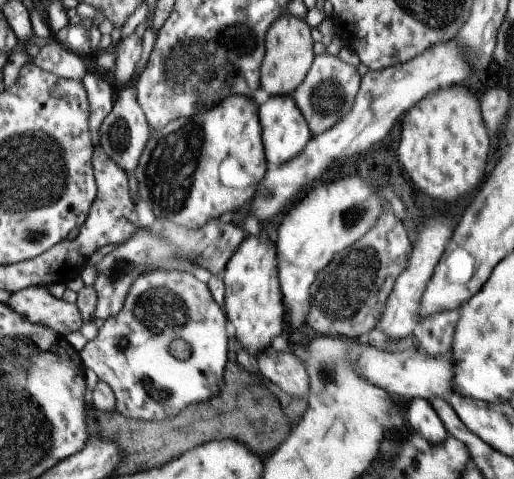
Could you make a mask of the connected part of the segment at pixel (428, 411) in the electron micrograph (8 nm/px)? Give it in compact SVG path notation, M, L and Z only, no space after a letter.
M412 398L405 403L404 409L410 423L410 432L418 434L431 444L446 439L448 433L428 400Z

